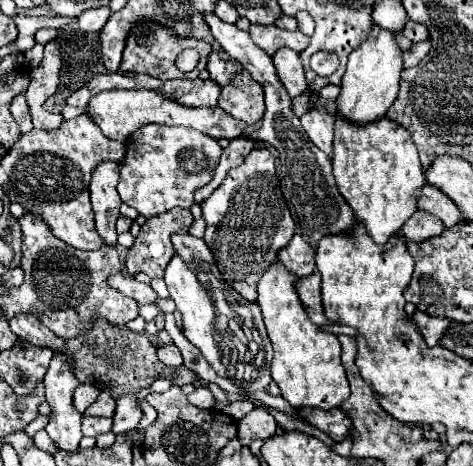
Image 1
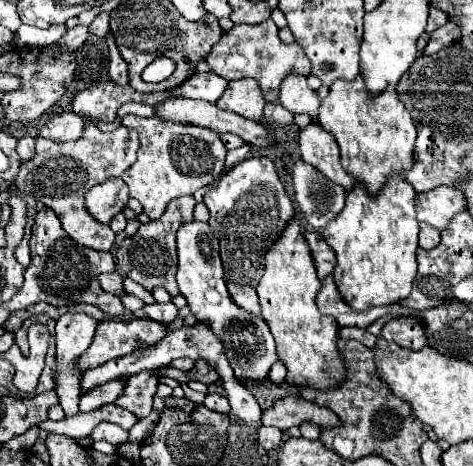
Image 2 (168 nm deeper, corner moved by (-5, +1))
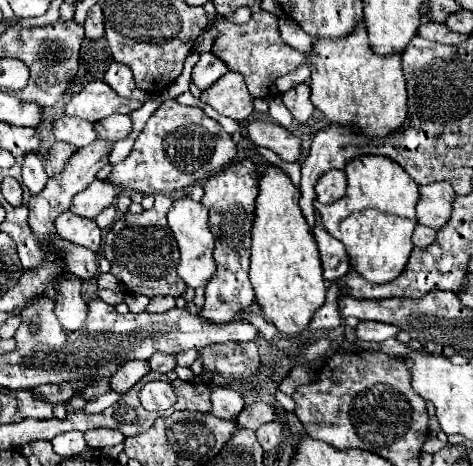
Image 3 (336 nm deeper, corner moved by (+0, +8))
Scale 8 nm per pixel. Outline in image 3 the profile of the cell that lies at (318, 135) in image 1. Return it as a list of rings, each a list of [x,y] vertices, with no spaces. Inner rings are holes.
[[[344,170],[326,172],[316,184],[316,200],[320,204],[332,204],[342,198],[346,192],[346,174]]]

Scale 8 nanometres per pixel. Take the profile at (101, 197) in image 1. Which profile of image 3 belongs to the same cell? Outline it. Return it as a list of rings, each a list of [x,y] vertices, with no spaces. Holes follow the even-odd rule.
[[[96,180],[86,190],[72,198],[70,210],[82,218],[96,218],[104,208],[108,208],[114,202],[114,198],[120,192],[122,188],[118,188],[116,184]]]

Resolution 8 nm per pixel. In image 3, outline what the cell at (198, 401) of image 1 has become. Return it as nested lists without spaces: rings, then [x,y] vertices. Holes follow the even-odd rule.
[[[230,388],[212,390],[212,414],[222,420],[234,420],[244,408],[244,398],[240,392]]]

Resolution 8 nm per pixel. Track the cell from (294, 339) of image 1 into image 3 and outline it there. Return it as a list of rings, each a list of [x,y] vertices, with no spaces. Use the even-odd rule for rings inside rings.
[[[270,164],[260,174],[252,222],[250,282],[254,286],[256,302],[260,304],[264,318],[272,322],[284,336],[296,336],[308,328],[312,316],[324,304],[328,288],[322,276],[316,240],[308,230],[298,200],[300,190],[284,170]]]

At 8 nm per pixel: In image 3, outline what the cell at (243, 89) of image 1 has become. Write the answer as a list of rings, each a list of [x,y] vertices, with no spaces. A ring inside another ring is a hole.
[[[232,70],[204,90],[200,100],[236,122],[244,122],[254,112],[252,96],[244,84],[244,78]]]

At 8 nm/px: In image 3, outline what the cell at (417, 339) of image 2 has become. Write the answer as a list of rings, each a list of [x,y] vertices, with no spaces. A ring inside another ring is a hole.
[[[358,322],[356,326],[356,340],[366,342],[384,342],[388,338],[394,338],[400,332],[400,328],[392,324],[380,324],[380,322]]]

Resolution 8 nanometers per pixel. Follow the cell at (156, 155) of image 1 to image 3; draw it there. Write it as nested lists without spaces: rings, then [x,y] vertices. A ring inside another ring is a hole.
[[[166,100],[146,122],[138,134],[132,152],[112,168],[108,180],[124,190],[140,194],[188,190],[194,184],[204,184],[212,174],[230,166],[236,158],[236,144],[224,128],[204,114],[202,108],[182,106],[176,100]]]

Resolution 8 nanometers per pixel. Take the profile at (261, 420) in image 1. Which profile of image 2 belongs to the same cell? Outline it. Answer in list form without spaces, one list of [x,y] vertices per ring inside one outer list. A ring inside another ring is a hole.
[[[261,425],[259,431],[257,431],[257,443],[263,447],[263,449],[277,449],[281,445],[281,429],[275,429],[275,427],[265,427]]]

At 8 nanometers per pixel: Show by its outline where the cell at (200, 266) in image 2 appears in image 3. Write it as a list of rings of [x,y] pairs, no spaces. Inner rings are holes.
[[[188,196],[174,200],[172,208],[168,210],[168,226],[174,232],[174,238],[178,242],[180,248],[180,266],[178,266],[178,274],[180,278],[186,282],[186,286],[190,288],[198,288],[198,286],[206,286],[210,276],[214,274],[216,266],[212,260],[212,250],[214,250],[214,236],[208,230],[208,208],[204,208],[202,202],[194,202]]]

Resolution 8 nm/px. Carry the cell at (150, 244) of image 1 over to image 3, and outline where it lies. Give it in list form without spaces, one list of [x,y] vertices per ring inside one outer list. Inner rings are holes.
[[[156,194],[154,208],[144,210],[142,214],[130,214],[130,212],[122,214],[110,226],[108,234],[104,236],[104,256],[112,264],[112,270],[110,272],[124,284],[126,292],[130,292],[130,294],[144,294],[148,298],[154,298],[154,296],[162,294],[162,296],[174,296],[174,298],[178,298],[186,290],[184,280],[180,280],[180,276],[176,272],[176,266],[178,266],[178,260],[180,260],[180,252],[178,252],[176,240],[172,236],[172,230],[166,224],[166,212],[172,206],[172,202],[174,200],[168,194]]]

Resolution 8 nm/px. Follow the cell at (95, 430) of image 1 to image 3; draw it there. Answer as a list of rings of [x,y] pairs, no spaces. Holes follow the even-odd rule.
[[[94,428],[94,430],[88,430],[84,432],[84,438],[86,438],[86,444],[90,448],[106,448],[106,446],[118,446],[124,442],[124,436],[122,432],[114,432],[114,430],[108,430],[108,428]]]

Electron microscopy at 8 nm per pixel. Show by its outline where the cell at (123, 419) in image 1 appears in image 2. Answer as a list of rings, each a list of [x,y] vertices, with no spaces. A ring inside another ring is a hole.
[[[141,371],[127,379],[125,393],[121,393],[115,403],[137,415],[137,419],[145,419],[153,409],[155,391],[157,391],[157,375]]]

